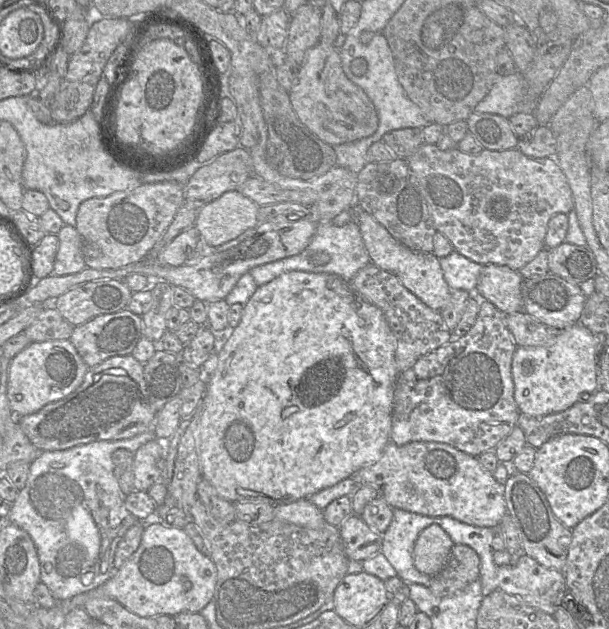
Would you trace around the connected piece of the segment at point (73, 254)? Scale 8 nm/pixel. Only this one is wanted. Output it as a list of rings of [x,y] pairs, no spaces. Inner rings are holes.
[[[64,225],[57,234],[59,245],[55,257],[53,273],[66,276],[81,272],[85,267],[82,238],[75,227]]]

